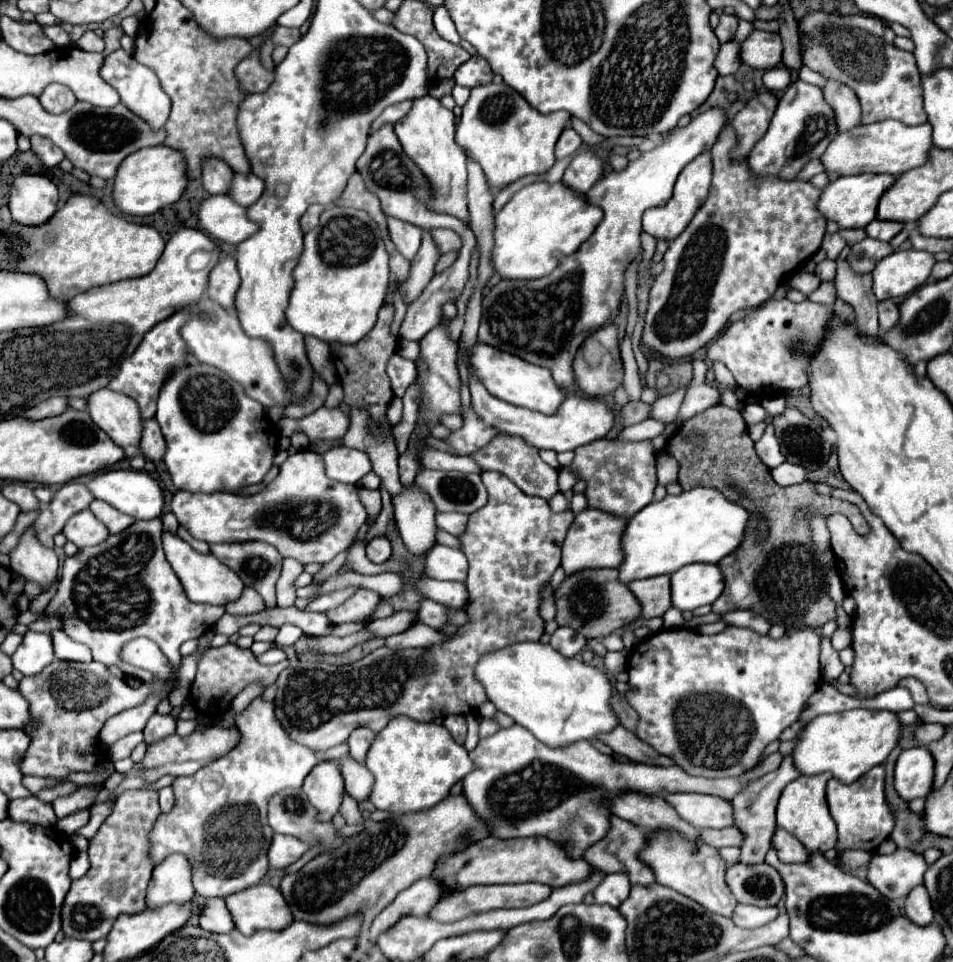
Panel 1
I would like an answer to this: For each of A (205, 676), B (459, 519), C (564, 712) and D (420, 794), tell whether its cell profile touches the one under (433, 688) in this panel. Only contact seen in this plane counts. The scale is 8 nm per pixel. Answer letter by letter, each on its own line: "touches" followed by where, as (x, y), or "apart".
A: touches (283, 669)
B: touches (465, 527)
C: touches (492, 652)
D: touches (405, 716)

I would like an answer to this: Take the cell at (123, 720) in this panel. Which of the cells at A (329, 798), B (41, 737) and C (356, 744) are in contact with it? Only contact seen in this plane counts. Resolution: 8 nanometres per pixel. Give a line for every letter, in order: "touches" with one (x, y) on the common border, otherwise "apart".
A: apart
B: touches (128, 708)
C: apart

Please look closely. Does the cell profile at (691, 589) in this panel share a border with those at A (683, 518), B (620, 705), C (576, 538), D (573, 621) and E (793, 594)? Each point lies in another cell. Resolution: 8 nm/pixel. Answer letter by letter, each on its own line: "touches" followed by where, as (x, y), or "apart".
A: touches (691, 563)
B: apart
C: apart
D: apart
E: touches (724, 583)

